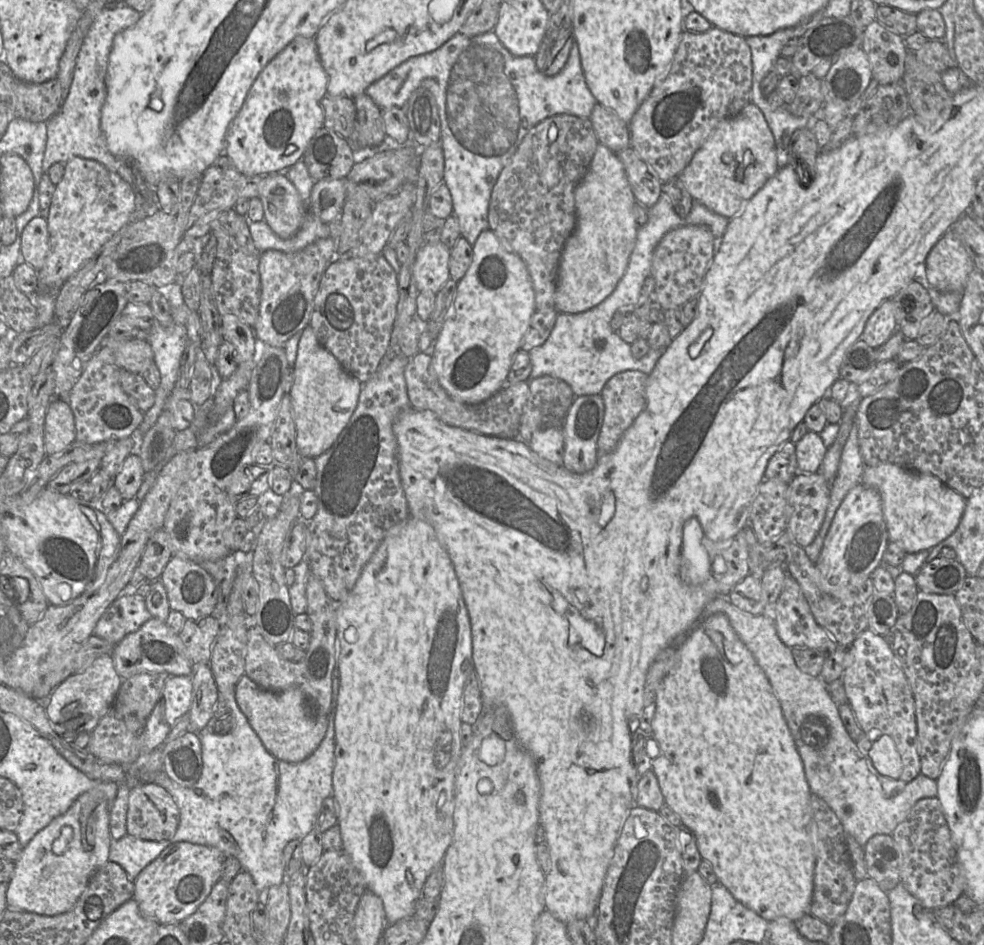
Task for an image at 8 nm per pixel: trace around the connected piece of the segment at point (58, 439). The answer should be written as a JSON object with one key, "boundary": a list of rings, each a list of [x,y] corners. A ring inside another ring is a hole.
{"boundary":[[[51,400],[44,424],[46,456],[62,453],[75,441],[75,420],[69,404],[60,400]]]}

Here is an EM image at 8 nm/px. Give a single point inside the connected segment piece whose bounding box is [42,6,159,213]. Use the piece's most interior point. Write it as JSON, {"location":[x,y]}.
{"location":[74,130]}

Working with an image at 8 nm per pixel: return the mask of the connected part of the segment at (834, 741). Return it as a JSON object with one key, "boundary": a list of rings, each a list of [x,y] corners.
{"boundary":[[[716,597],[705,606],[693,628],[716,613],[727,616],[769,680],[802,759],[811,794],[818,795],[834,811],[846,836],[852,836],[864,847],[875,835],[891,835],[919,800],[937,796],[936,780],[925,775],[919,774],[912,781],[904,782],[877,772],[847,733],[827,685],[820,677],[803,673],[798,668],[791,648],[778,636],[772,616],[753,615],[731,604],[727,597]]]}

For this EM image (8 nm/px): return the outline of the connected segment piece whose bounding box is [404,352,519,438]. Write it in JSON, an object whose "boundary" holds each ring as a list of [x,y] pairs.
{"boundary":[[[419,352],[410,358],[404,370],[407,393],[410,404],[417,410],[433,412],[443,423],[477,432],[490,437],[518,438],[519,429],[513,422],[504,402],[503,389],[484,402],[478,404],[466,404],[453,399],[440,385],[433,366],[433,358]]]}

